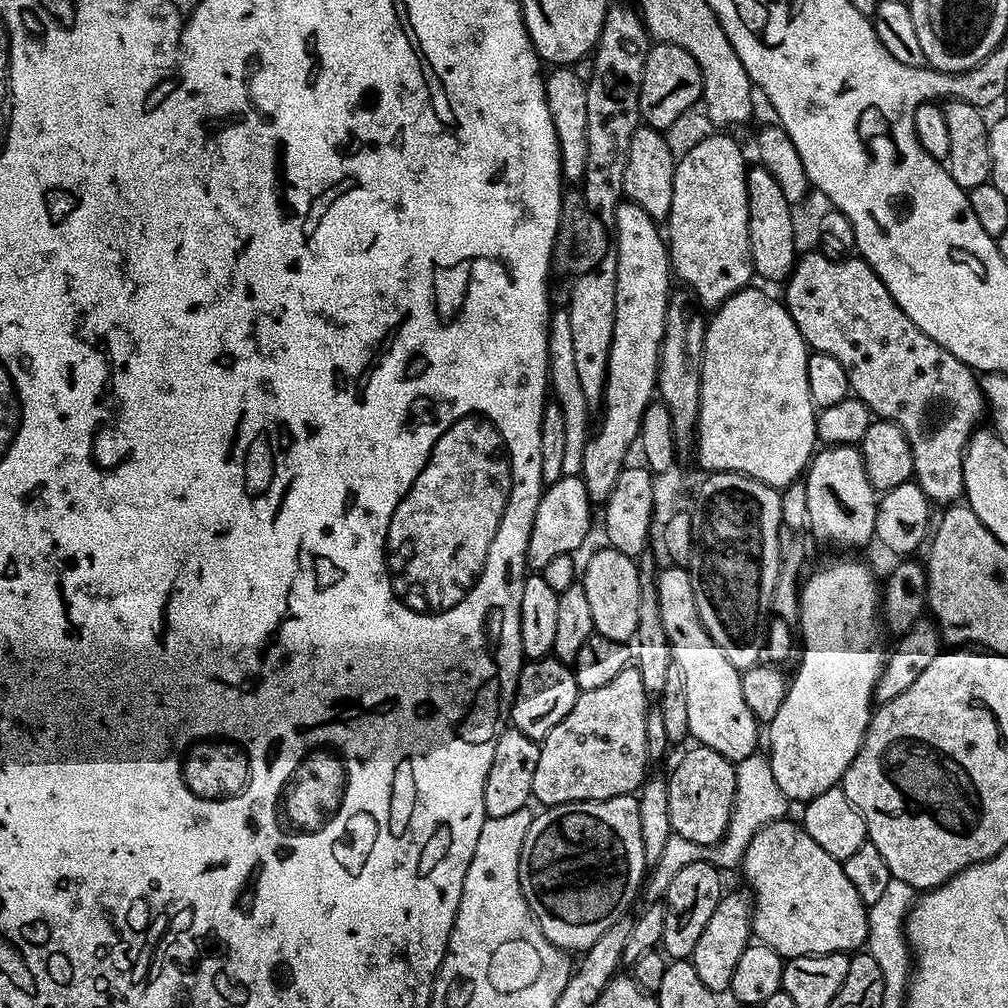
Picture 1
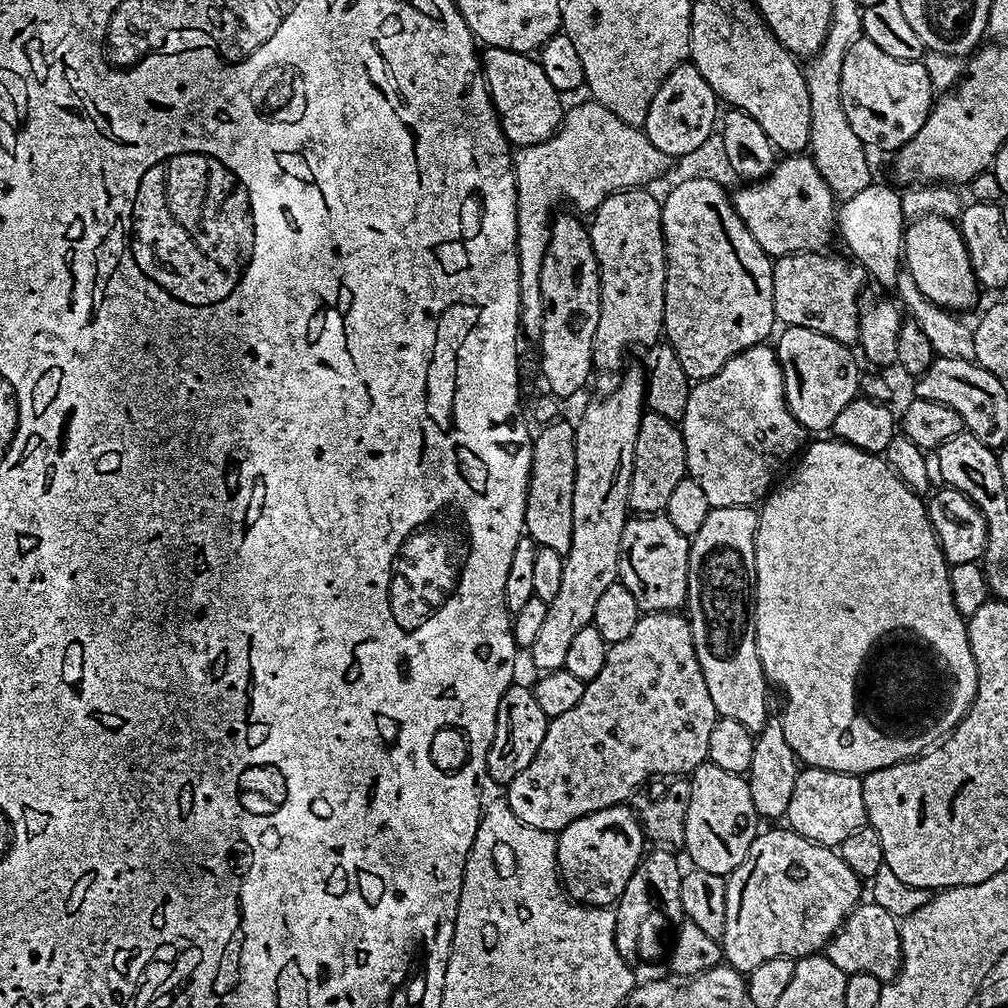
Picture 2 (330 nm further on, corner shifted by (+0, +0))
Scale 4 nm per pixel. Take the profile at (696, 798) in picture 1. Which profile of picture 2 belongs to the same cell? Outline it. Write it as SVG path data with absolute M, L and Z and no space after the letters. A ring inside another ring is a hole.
M710 762L699 764L690 773L690 779L692 789L690 806L686 810L683 851L688 851L695 867L727 878L746 858L758 834L758 817L754 798L750 798L750 786L741 773L722 770L722 766L714 766Z

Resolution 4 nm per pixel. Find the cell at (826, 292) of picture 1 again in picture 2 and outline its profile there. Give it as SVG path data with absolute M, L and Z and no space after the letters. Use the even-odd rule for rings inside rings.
M821 250L789 252L786 256L775 257L772 265L774 314L781 325L806 326L806 330L818 330L818 334L826 334L826 338L852 346L858 340L862 313L860 308L856 309L856 295L864 288L866 273L843 255L828 254Z

